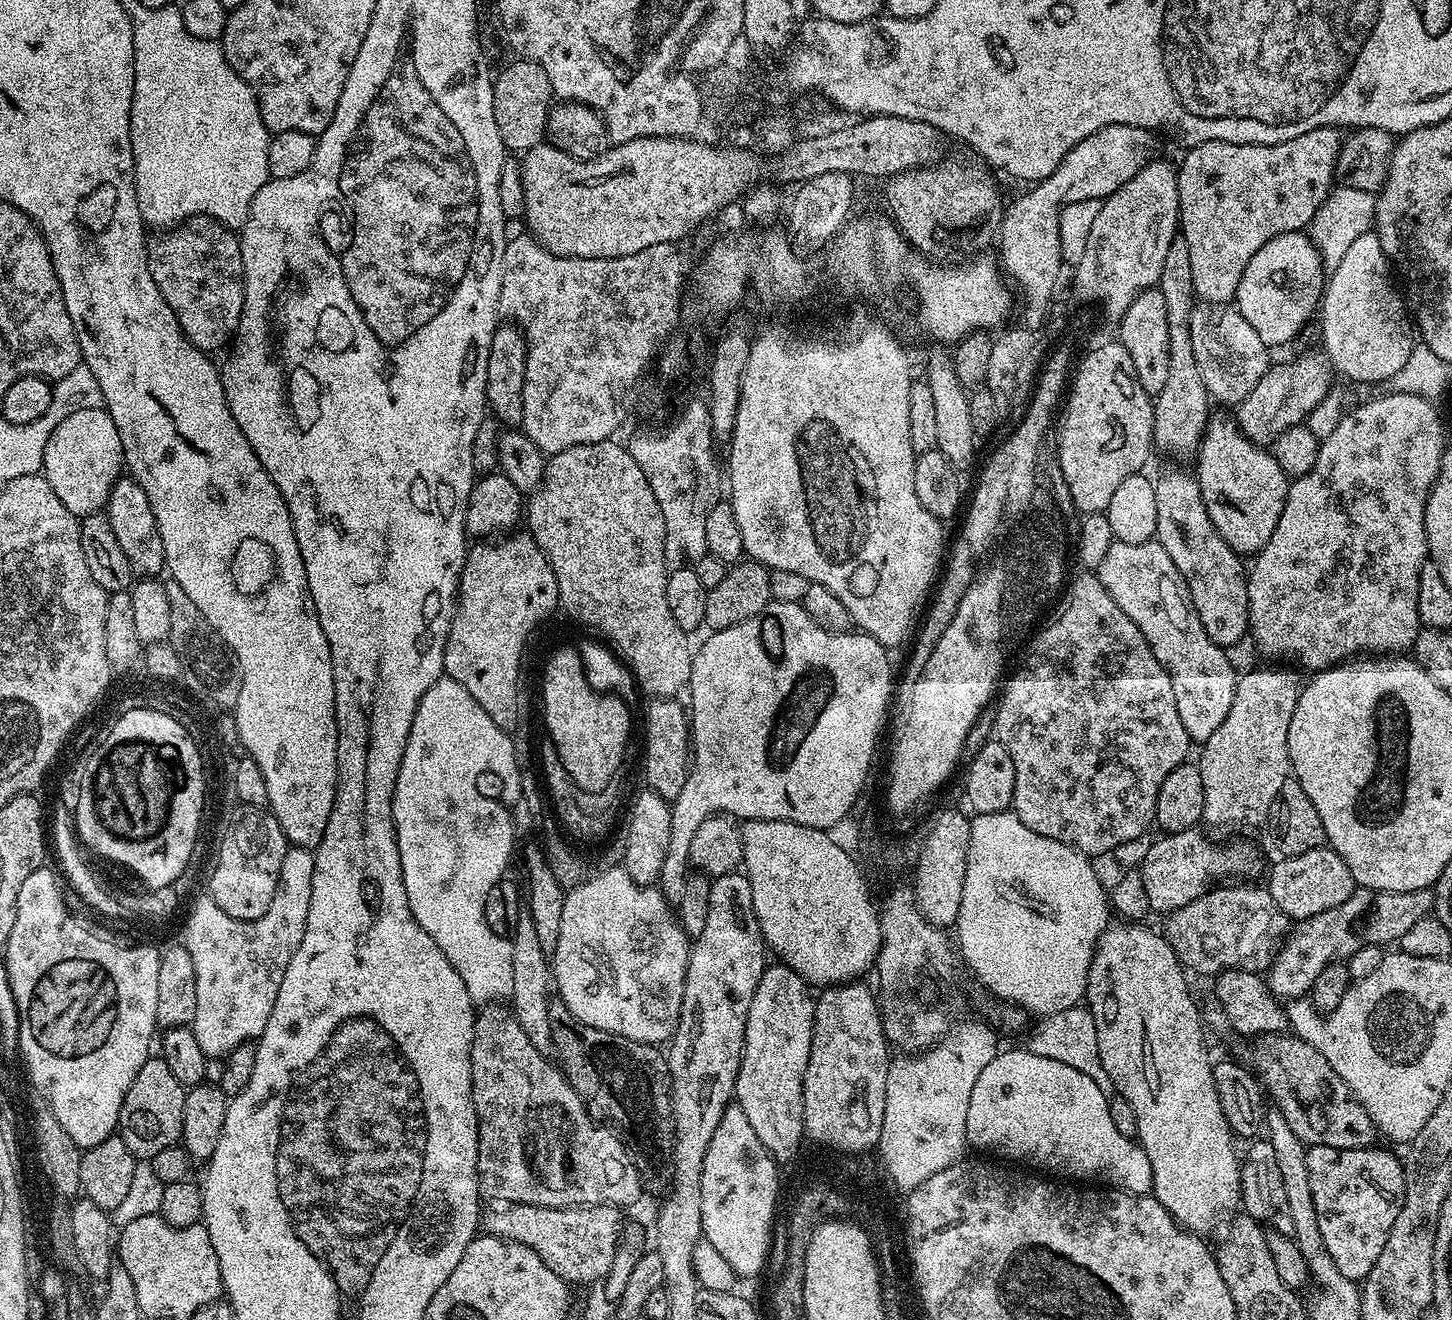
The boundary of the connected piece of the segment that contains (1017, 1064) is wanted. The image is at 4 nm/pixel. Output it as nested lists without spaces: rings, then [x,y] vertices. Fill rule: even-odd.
[[[1004,1050],[997,1051],[996,1057],[992,1059],[990,1062],[990,1066],[986,1066],[986,1070],[982,1070],[982,1074],[978,1074],[978,1082],[974,1082],[974,1090],[970,1093],[970,1106],[966,1110],[966,1134],[968,1135],[967,1143],[969,1145],[977,1144],[980,1148],[989,1148],[992,1152],[997,1152],[1000,1156],[1009,1156],[1012,1160],[1029,1160],[1032,1164],[1037,1164],[1040,1169],[1048,1174],[1056,1174],[1052,1172],[1061,1172],[1064,1176],[1089,1176],[1092,1180],[1101,1180],[1101,1185],[1104,1186],[1122,1186],[1123,1191],[1133,1192],[1136,1196],[1142,1196],[1152,1191],[1152,1171],[1150,1170],[1150,1158],[1146,1158],[1146,1154],[1139,1146],[1139,1143],[1135,1139],[1129,1138],[1127,1136],[1123,1136],[1118,1129],[1114,1126],[1114,1121],[1110,1119],[1110,1106],[1108,1105],[1109,1099],[1104,1097],[1102,1094],[1102,1090],[1095,1085],[1095,1083],[1086,1076],[1086,1074],[1082,1074],[1079,1070],[1074,1070],[1074,1067],[1068,1066],[1065,1062],[1055,1061],[1054,1058],[1046,1058],[1039,1057],[1038,1054],[1034,1054],[1027,1050],[1021,1050],[1021,1052],[1004,1052]]]

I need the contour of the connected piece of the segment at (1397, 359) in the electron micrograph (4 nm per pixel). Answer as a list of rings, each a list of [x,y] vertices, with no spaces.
[[[1370,231],[1352,243],[1342,262],[1338,262],[1338,266],[1327,277],[1322,307],[1318,312],[1320,328],[1324,331],[1324,352],[1328,355],[1329,362],[1346,379],[1353,380],[1356,384],[1383,385],[1405,366],[1407,358],[1410,357],[1414,345],[1414,328],[1410,323],[1410,312],[1406,307],[1405,297],[1402,292],[1400,297],[1392,276],[1394,277],[1394,272],[1390,267],[1388,255],[1382,250],[1382,242],[1376,237],[1375,231]]]

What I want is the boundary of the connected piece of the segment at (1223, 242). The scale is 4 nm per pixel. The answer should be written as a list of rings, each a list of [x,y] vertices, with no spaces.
[[[1336,126],[1326,128],[1315,128],[1298,138],[1290,138],[1286,142],[1277,144],[1235,144],[1234,142],[1222,142],[1221,140],[1211,140],[1205,144],[1197,144],[1189,147],[1184,156],[1184,161],[1178,164],[1178,190],[1180,191],[1180,222],[1179,231],[1186,238],[1186,246],[1190,246],[1190,270],[1192,271],[1192,290],[1197,297],[1200,296],[1205,305],[1228,306],[1236,299],[1236,291],[1240,285],[1242,274],[1262,246],[1274,238],[1278,238],[1287,232],[1298,232],[1307,229],[1312,220],[1316,217],[1316,212],[1324,204],[1324,199],[1334,187],[1332,175],[1336,172],[1336,159],[1342,155],[1342,133],[1341,129]]]

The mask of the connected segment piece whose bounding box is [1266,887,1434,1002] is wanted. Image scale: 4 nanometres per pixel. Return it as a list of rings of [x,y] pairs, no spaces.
[[[1357,887],[1355,892],[1342,902],[1342,906],[1334,906],[1334,910],[1326,910],[1322,914],[1314,914],[1308,920],[1299,921],[1289,931],[1287,940],[1276,961],[1273,962],[1266,976],[1267,988],[1275,997],[1284,1002],[1296,1002],[1311,993],[1314,982],[1326,966],[1347,962],[1362,946],[1379,944],[1381,946],[1395,945],[1407,931],[1414,930],[1422,918],[1426,918],[1434,908],[1434,892],[1432,888],[1410,890],[1409,892],[1376,892],[1373,888]]]

